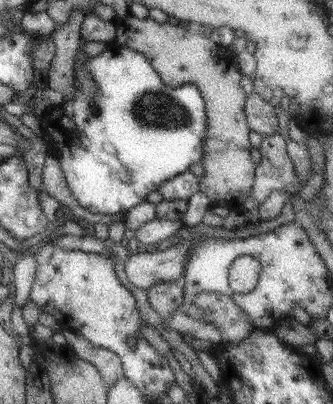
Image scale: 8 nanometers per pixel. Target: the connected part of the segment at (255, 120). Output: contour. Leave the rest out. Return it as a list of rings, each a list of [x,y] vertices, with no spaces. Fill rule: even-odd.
[[[248,95],[243,108],[246,122],[252,131],[259,133],[260,136],[274,134],[278,131],[278,120],[274,106],[266,103],[260,96]]]

